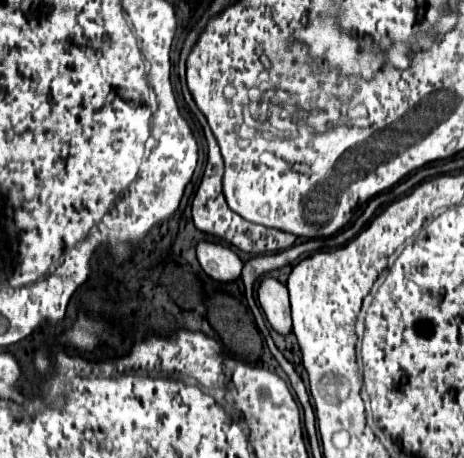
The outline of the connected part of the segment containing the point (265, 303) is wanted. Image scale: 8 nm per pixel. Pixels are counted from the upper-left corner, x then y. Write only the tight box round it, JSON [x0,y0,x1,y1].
[258,278,292,334]

